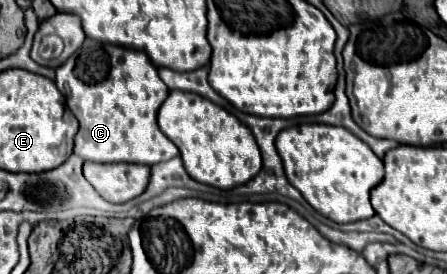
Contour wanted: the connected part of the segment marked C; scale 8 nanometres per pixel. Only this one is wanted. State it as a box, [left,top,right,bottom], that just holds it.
[55,38,179,166]

